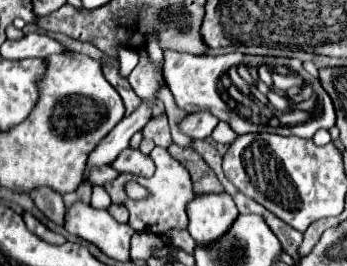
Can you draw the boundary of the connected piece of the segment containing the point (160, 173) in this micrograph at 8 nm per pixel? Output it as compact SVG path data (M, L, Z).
M156 146L152 152L150 152L150 158L154 160L154 164L156 164L156 172L154 172L154 176L152 178L148 178L148 180L136 180L140 186L144 186L148 192L150 192L150 196L148 198L142 198L142 200L132 200L132 198L128 198L126 196L126 190L124 190L124 186L126 186L126 182L130 182L130 174L120 174L114 182L106 182L104 184L104 188L106 188L106 192L112 196L112 202L114 204L122 204L124 202L124 206L128 208L128 212L130 212L130 224L134 226L136 222L134 220L138 220L138 224L134 226L136 230L146 230L146 232L152 232L152 234L156 234L156 236L164 236L166 232L170 232L172 228L180 228L180 230L186 230L188 228L188 214L186 214L186 206L194 200L194 188L192 188L192 180L190 180L190 174L188 174L188 170L182 166L182 164L178 164L168 152L166 152L166 148L160 148L160 146Z

